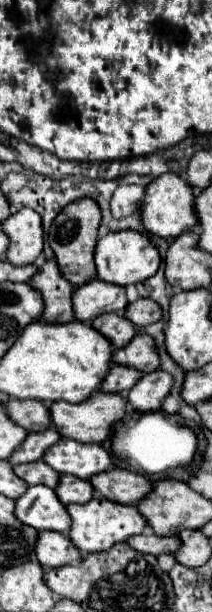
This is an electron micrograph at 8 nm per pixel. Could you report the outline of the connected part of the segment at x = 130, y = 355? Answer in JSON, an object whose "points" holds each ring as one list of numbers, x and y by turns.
{"points":[[137,334,131,344,115,350,113,362,139,368,143,374,159,370,159,352,155,348,155,340,149,334]]}

